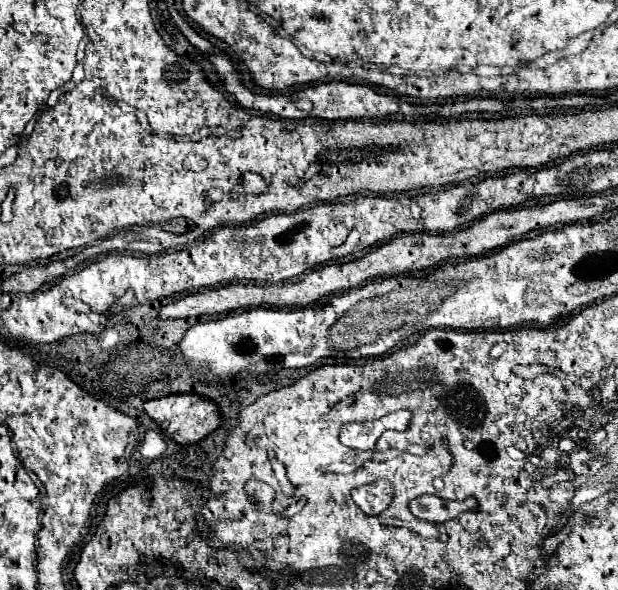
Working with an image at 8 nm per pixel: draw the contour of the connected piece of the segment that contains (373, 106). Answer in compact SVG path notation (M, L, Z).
M329 82L329 84L319 84L307 88L307 98L313 102L311 112L301 112L313 118L321 120L359 120L359 118L375 118L375 116L387 116L395 114L399 108L399 98L397 96L385 96L377 94L369 86L359 86L359 84L347 84L347 82Z

